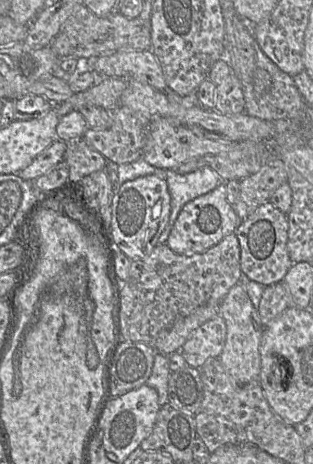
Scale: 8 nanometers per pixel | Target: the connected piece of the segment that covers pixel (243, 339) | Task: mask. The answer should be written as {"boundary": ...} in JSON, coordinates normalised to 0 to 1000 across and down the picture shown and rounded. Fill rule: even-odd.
{"boundary":[[[767,610],[741,619],[709,647],[703,679],[716,685],[725,703],[725,731],[700,767],[703,780],[760,825],[831,825],[831,744],[847,705],[827,683],[821,664],[805,653],[786,623]]]}

